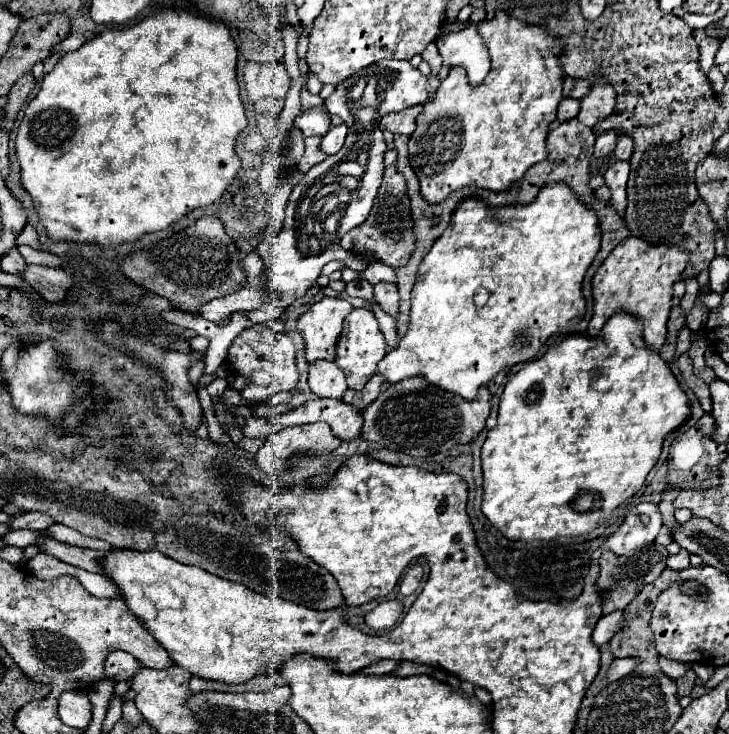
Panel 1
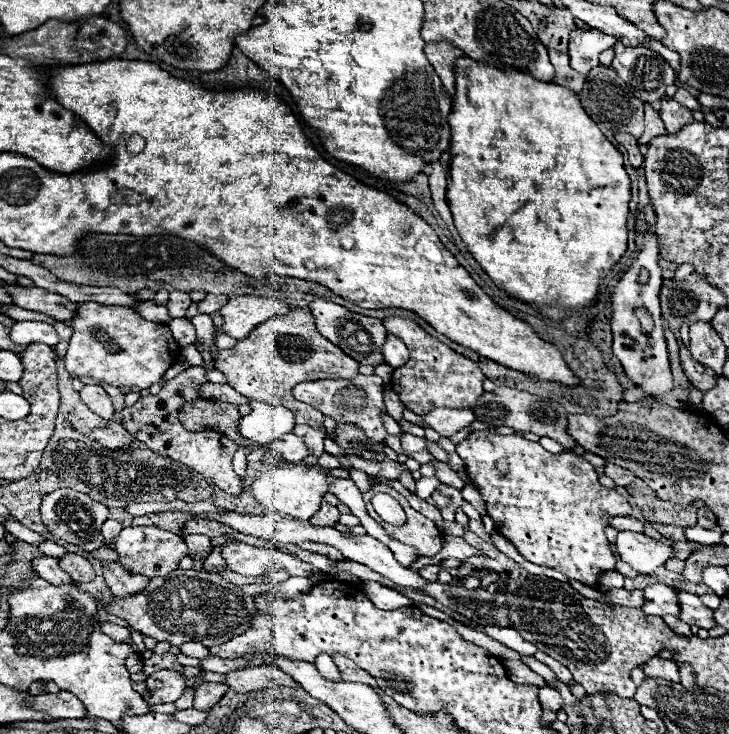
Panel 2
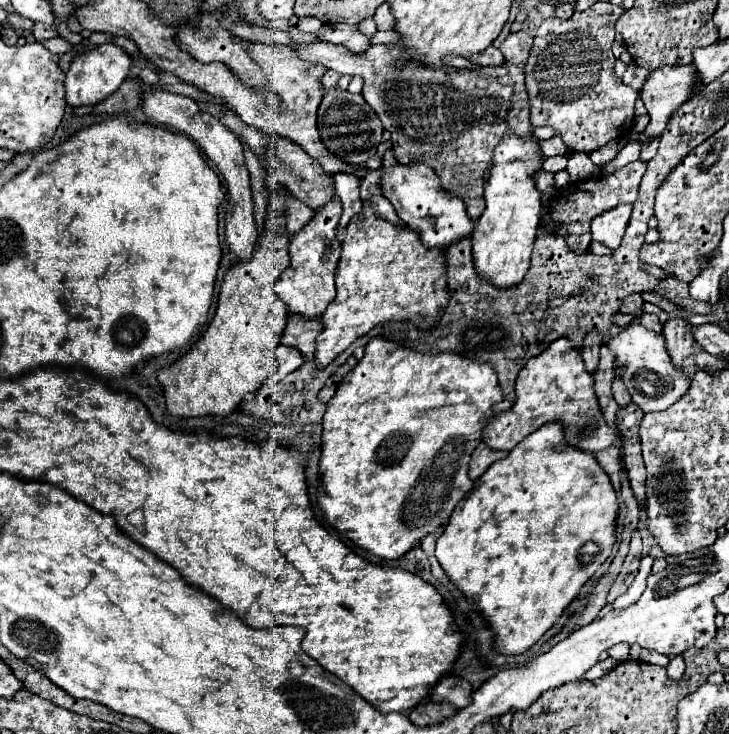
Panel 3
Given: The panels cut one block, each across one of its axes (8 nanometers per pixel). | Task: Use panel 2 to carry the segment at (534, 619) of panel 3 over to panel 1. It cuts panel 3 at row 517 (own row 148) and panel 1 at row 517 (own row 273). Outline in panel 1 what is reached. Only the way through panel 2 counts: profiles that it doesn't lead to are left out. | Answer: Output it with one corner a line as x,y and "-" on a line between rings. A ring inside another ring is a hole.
616,312
604,324
604,328
600,330
598,336
594,336
594,338
590,338
590,336
568,336
560,344
552,346
542,358
526,362
522,366
522,370
508,380
508,384
506,384
502,396
500,396
498,424
492,430
488,430
488,438
482,446
482,474
484,474
482,514
508,540
530,542
530,540
554,540
554,538
560,538
560,536
582,536
582,534
592,532
600,524
604,524
610,518
610,514
624,500
628,500
630,496
634,496
642,488
648,472
658,462
658,456
660,456
662,442
664,442
666,434
670,430
676,430
690,416
690,404
688,404
686,394
680,390
680,386
678,386
674,374
670,372
668,364
654,350
650,350
644,344
640,326
642,326
640,320
636,320
634,316
624,314
624,312

